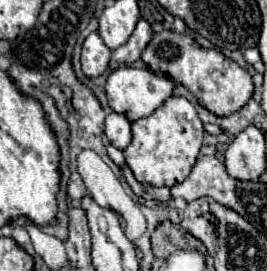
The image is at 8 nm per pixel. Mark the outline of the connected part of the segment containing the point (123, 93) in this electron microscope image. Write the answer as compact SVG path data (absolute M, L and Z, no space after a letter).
M122 66L122 68L114 70L106 80L106 96L108 96L110 108L118 114L124 114L130 122L146 118L154 110L158 110L170 96L174 96L174 88L176 88L176 82L170 76L156 74L148 68Z

